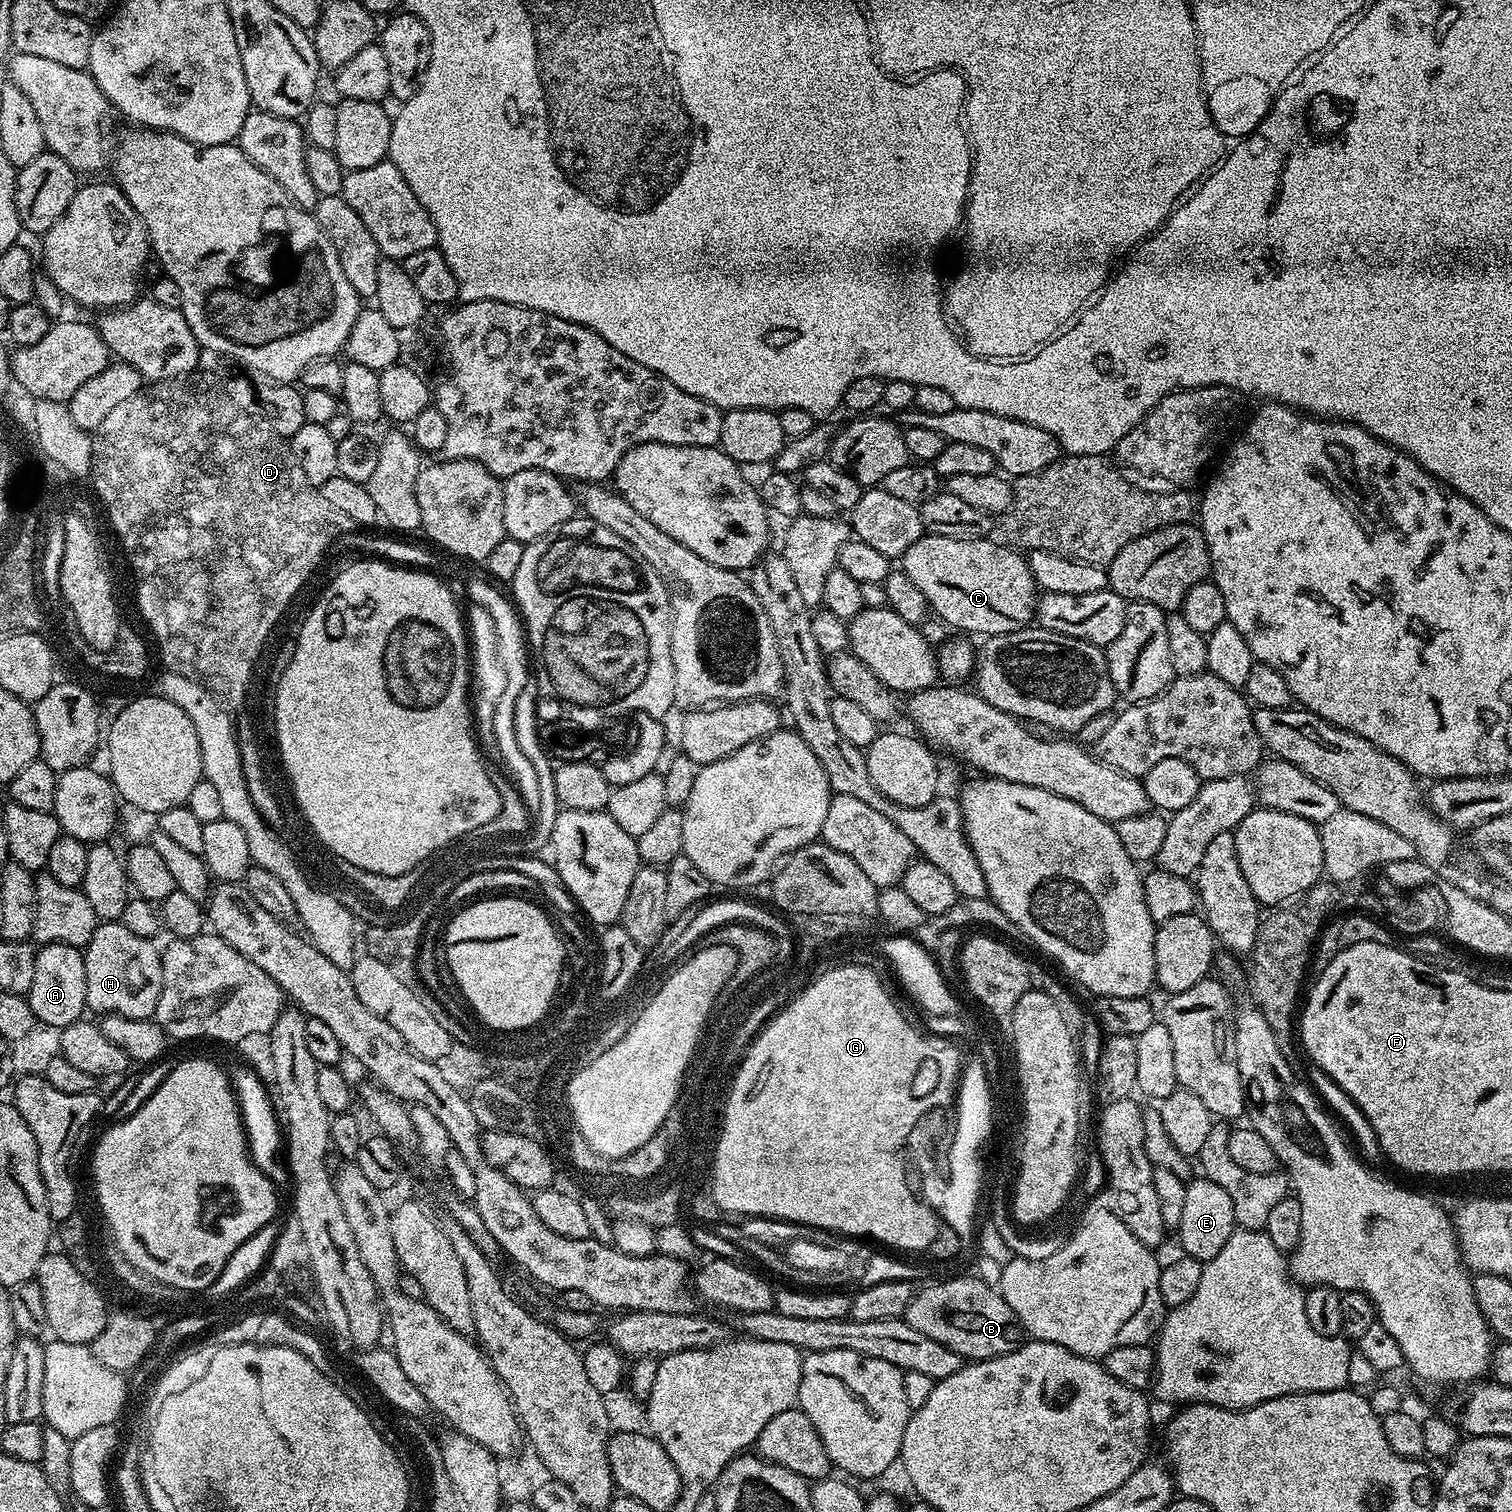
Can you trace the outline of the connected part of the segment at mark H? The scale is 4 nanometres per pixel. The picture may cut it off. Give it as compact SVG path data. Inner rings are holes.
M119 922L97 923L90 942L85 944L86 1002L97 1014L122 1015L130 1019L155 1017L158 998L162 994L161 949L146 938L126 930Z

